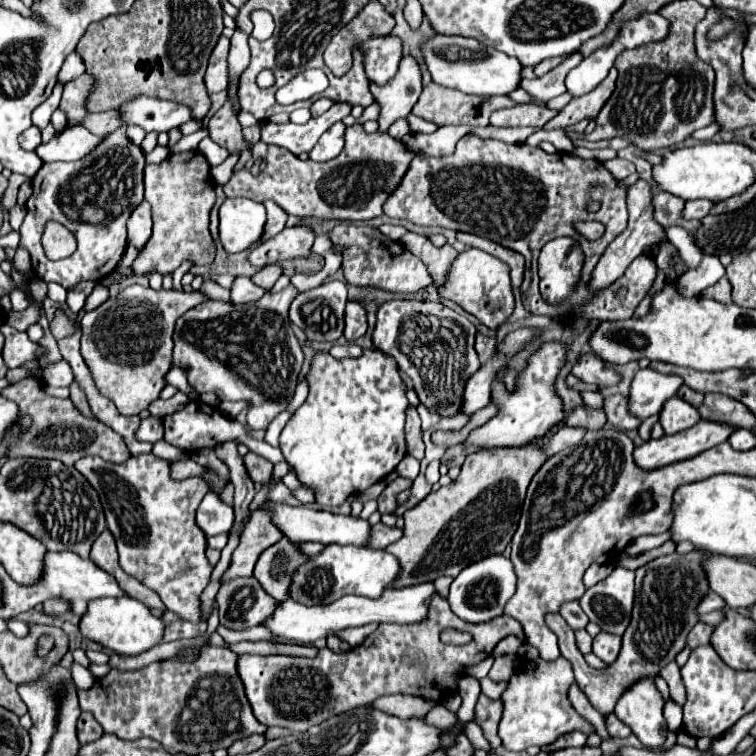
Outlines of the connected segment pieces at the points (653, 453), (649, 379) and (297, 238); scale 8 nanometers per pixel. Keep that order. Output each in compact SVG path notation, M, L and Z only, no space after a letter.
M701 419L691 429L675 435L663 435L661 439L649 439L641 447L637 447L633 453L635 463L641 469L657 469L669 463L677 463L727 441L733 431L733 425Z
M651 367L639 369L629 395L629 409L639 419L647 419L651 415L659 415L663 403L677 395L683 379L673 373L659 373Z
M305 225L285 227L279 235L253 247L249 251L249 261L253 267L261 269L265 265L285 261L285 259L309 259L313 239L315 233L311 227Z

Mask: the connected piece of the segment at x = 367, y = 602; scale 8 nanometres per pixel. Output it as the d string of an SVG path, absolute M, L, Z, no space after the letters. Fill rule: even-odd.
M421 583L411 585L403 589L385 589L385 595L377 599L369 597L357 597L357 595L345 595L343 599L331 603L329 607L305 607L301 603L295 603L291 599L279 603L275 615L265 623L275 635L279 635L281 641L295 641L299 645L309 645L321 637L327 637L335 631L347 629L347 627L359 627L367 623L421 623L427 619L431 597L437 593L433 583Z

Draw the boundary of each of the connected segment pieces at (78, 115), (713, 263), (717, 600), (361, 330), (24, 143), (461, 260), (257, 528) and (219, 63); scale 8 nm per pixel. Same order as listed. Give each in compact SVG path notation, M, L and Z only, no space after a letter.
M83 73L77 79L69 81L63 89L63 99L61 99L61 109L67 113L69 119L83 119L85 117L85 109L83 103L87 101L87 95L93 87L93 77Z
M705 255L699 263L699 267L687 271L685 275L681 275L677 279L677 291L681 295L689 295L689 297L695 297L695 295L701 295L703 289L711 287L713 283L717 283L721 277L725 275L725 267L721 265L719 257L715 255Z
M709 593L705 595L705 599L697 605L697 613L703 615L703 613L709 613L709 611L715 611L715 609L721 609L725 607L725 601L717 595L717 593Z
M348 300L345 308L343 335L347 341L355 341L367 331L367 311L359 301Z
M29 127L19 135L19 143L25 151L35 151L41 145L41 131L37 127Z
M467 249L451 263L445 281L437 285L437 291L443 299L455 301L467 313L475 315L483 325L489 329L499 329L513 313L513 291L509 279L509 267L499 261L497 257L481 251L481 249Z
M257 509L249 523L243 529L241 541L237 545L237 549L233 551L231 557L231 565L229 569L223 573L221 583L227 583L229 579L237 579L237 577L251 577L253 575L253 567L257 563L257 557L273 543L277 543L281 539L281 531L271 523L271 515L267 515L267 511Z
M221 35L209 57L209 67L205 73L205 85L209 95L227 89L227 53L229 53L229 39Z

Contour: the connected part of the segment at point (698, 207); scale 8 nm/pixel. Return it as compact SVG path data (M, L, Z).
M695 199L695 201L685 201L685 207L681 211L681 217L685 219L701 219L705 217L709 211L711 211L713 203L707 201L707 199Z

